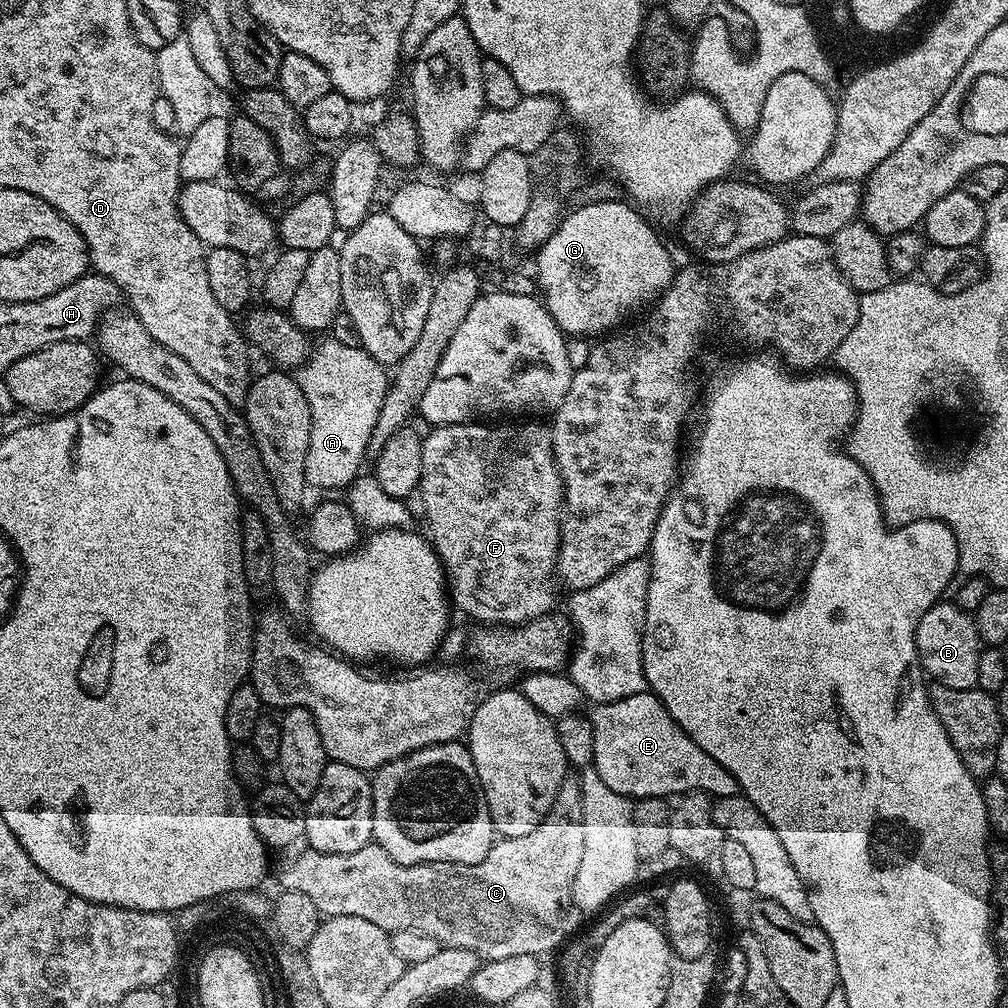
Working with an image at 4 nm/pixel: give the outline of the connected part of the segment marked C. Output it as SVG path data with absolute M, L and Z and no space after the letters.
M566 778L554 798L554 806L542 818L542 822L530 834L522 838L500 838L493 843L490 854L477 864L455 864L454 862L426 862L425 864L399 864L382 850L382 846L375 842L362 846L362 850L354 850L354 854L326 854L325 852L314 852L303 850L284 869L280 872L280 888L285 892L301 892L307 894L314 901L314 906L318 906L321 917L327 918L338 915L350 915L351 917L366 918L369 922L374 922L375 926L389 934L398 930L414 930L434 938L441 946L445 948L461 948L470 950L478 954L481 961L504 959L517 957L518 955L532 955L537 958L543 957L543 952L547 948L552 948L555 944L558 946L565 943L564 938L564 903L567 905L572 899L572 887L574 878L578 874L578 865L582 862L582 850L586 850L586 826L583 824L584 806L583 790L579 779Z

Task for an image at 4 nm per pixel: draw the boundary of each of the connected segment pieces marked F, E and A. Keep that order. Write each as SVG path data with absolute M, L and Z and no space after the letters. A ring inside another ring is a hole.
M469 422L438 424L422 439L422 478L418 497L424 503L432 547L444 565L450 596L472 620L484 626L519 626L549 615L556 604L560 522L564 483L556 465L552 429L544 424Z
M650 690L618 702L595 704L590 710L588 717L594 730L592 767L610 790L631 800L672 798L699 791L715 799L741 795L738 780L678 726Z
M325 338L320 345L309 351L308 359L299 365L296 381L310 402L310 450L306 450L306 482L309 489L347 489L357 476L368 456L370 434L386 390L390 383L389 373L363 347L342 346L342 342Z

